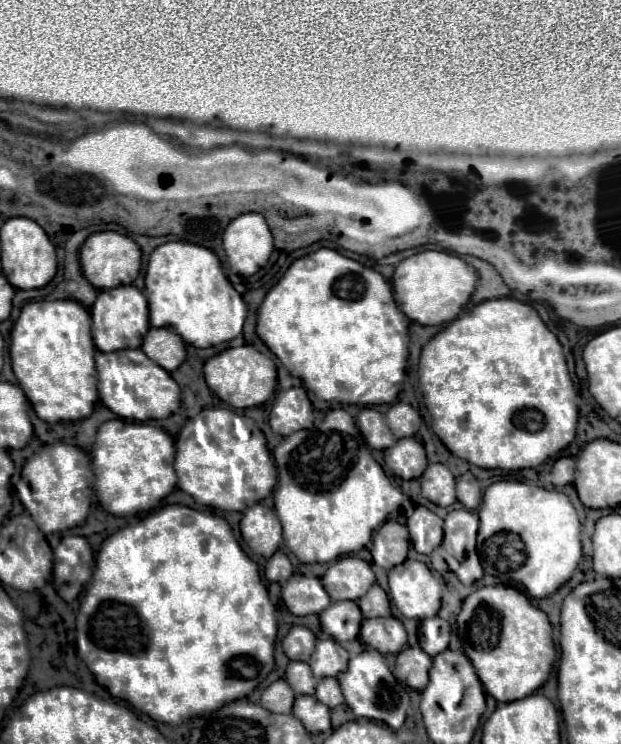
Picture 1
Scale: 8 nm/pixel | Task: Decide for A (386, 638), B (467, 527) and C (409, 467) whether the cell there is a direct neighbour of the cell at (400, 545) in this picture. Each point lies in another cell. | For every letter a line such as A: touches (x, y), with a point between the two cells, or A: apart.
A: apart
B: apart
C: apart

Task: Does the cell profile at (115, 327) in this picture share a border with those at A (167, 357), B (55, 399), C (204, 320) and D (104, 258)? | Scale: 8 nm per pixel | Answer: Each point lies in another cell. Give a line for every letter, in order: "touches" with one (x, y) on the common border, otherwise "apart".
A: touches (143, 336)
B: touches (90, 330)
C: touches (148, 308)
D: touches (115, 287)

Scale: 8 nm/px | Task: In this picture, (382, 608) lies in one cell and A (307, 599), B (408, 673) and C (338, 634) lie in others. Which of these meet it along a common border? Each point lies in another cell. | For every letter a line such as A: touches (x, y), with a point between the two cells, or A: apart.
A: apart
B: apart
C: touches (360, 609)

